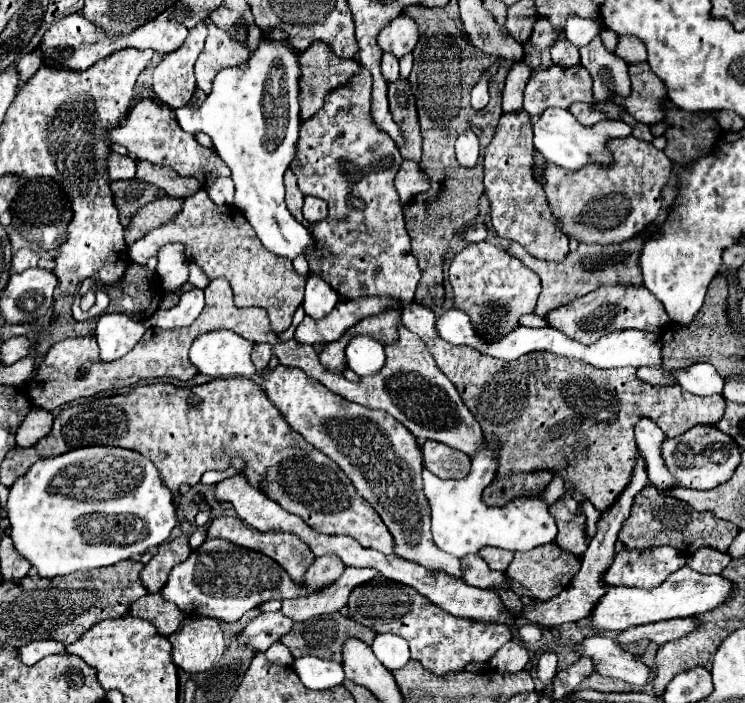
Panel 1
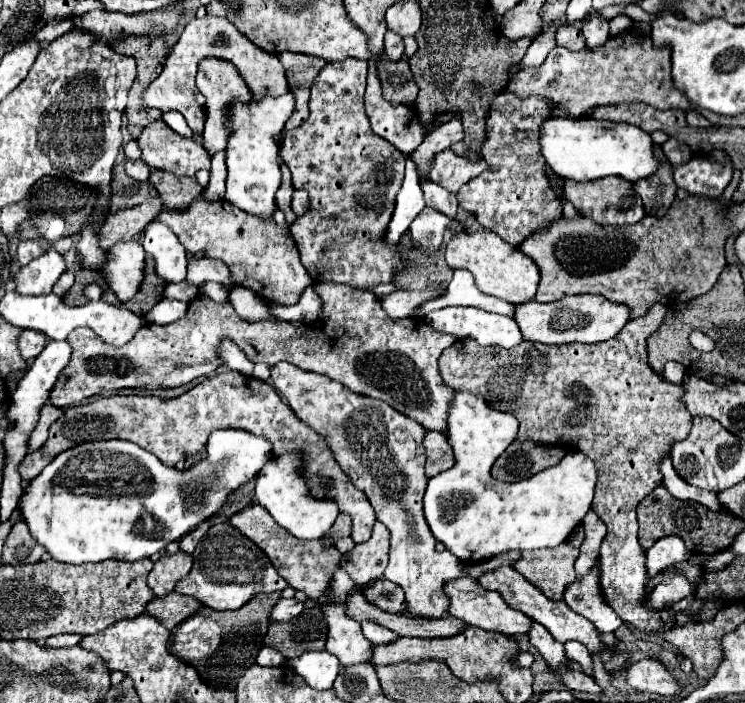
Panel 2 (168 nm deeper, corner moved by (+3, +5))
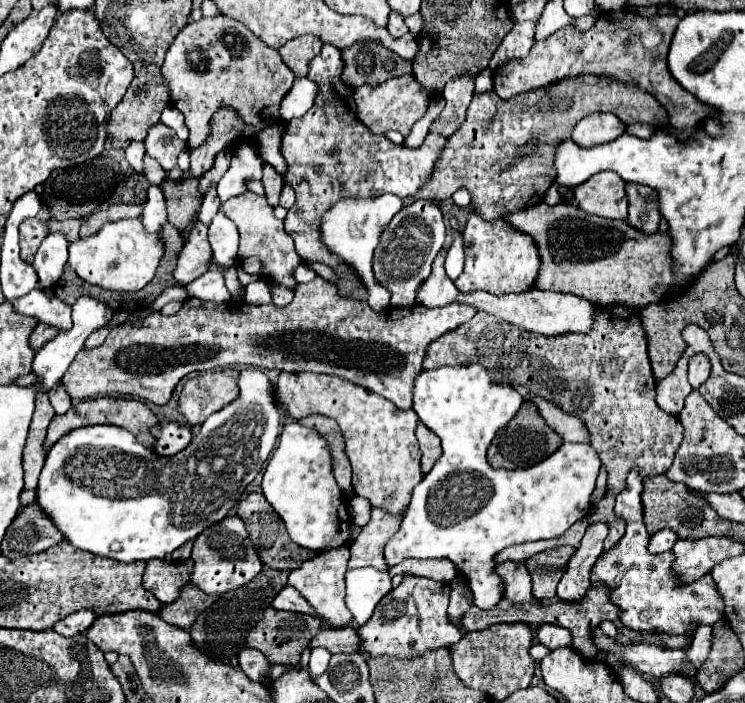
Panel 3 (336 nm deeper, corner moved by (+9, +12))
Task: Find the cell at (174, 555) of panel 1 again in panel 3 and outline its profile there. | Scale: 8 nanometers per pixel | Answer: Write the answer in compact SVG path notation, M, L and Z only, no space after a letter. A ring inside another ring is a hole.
M191 558L189 560L147 560L143 574L143 586L157 596L159 602L167 604L179 596L179 590L189 582L191 576Z

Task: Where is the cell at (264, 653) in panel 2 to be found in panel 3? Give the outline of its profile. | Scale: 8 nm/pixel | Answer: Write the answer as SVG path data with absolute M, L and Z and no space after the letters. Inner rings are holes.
M243 648L239 652L239 666L255 682L261 682L271 668L267 656L263 656L263 652L253 650L253 648Z

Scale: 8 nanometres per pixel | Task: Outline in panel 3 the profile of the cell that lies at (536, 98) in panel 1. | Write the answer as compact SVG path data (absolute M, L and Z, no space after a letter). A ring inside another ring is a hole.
M623 10L623 12L601 12L597 22L591 26L591 30L587 32L575 32L575 28L561 28L559 32L551 34L547 40L533 44L531 52L521 58L521 60L511 60L507 62L503 68L495 70L493 80L495 80L495 92L499 98L513 98L515 94L527 92L527 90L535 90L535 88L543 88L551 82L563 80L563 78L575 78L579 74L595 74L595 76L607 76L607 78L615 78L623 84L639 84L641 90L649 92L651 96L655 96L661 106L669 112L671 118L671 126L677 130L689 130L693 126L697 126L703 118L707 116L715 116L715 108L699 102L693 94L689 94L687 90L681 88L681 84L677 84L677 80L671 76L669 68L667 68L667 54L669 54L669 44L673 38L673 32L677 28L679 18L675 14L669 16L651 16L651 18L641 18L631 10Z

